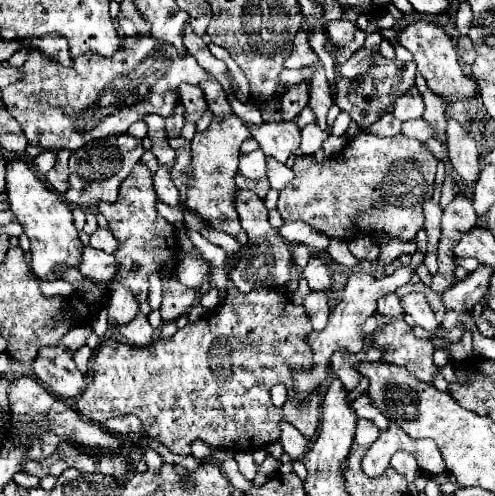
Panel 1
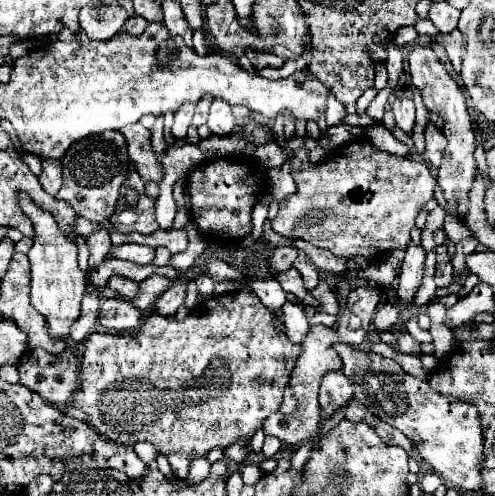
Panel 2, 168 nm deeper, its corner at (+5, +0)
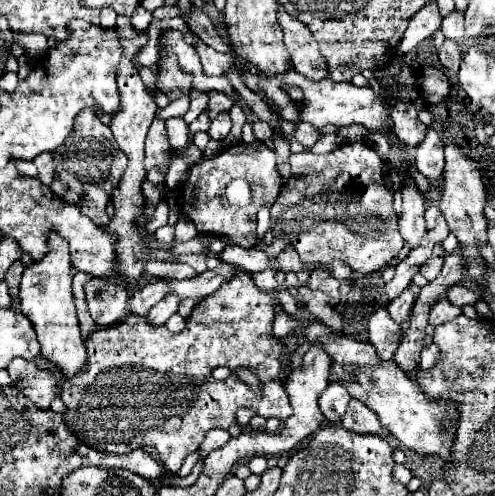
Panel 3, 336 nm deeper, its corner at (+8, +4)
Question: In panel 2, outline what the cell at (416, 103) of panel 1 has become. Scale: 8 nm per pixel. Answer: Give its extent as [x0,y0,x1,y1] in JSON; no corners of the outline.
[393,97,415,133]

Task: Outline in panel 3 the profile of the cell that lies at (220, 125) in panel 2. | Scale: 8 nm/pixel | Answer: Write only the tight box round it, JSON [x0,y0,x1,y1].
[208,113,230,139]

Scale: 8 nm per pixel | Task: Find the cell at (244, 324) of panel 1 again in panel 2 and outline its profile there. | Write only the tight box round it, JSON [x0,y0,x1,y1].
[73,289,301,479]

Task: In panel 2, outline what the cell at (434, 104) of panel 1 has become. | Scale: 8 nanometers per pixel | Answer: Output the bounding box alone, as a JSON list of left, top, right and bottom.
[425,123,445,167]

